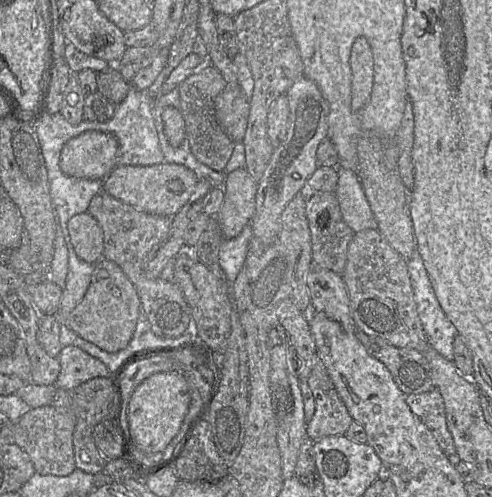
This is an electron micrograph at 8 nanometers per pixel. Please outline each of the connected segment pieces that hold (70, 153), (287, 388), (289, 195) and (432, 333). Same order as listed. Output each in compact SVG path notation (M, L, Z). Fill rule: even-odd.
M86 131L63 146L59 167L73 178L104 180L116 167L117 138L110 133Z
M280 324L270 329L267 344L270 351L269 391L271 408L275 419L276 438L281 455L282 476L284 480L287 480L294 476L299 450L307 437L304 399L300 389L300 380L292 369L292 349L288 341L288 335Z
M302 76L285 94L289 106L287 134L284 141L274 149L264 174L258 182L255 213L251 220L253 236L264 244L271 244L279 234L283 210L318 168L317 148L328 138L329 104L318 86L306 76Z
M416 248L407 265L418 316L428 343L444 358L453 361L453 342L458 331L443 311Z

